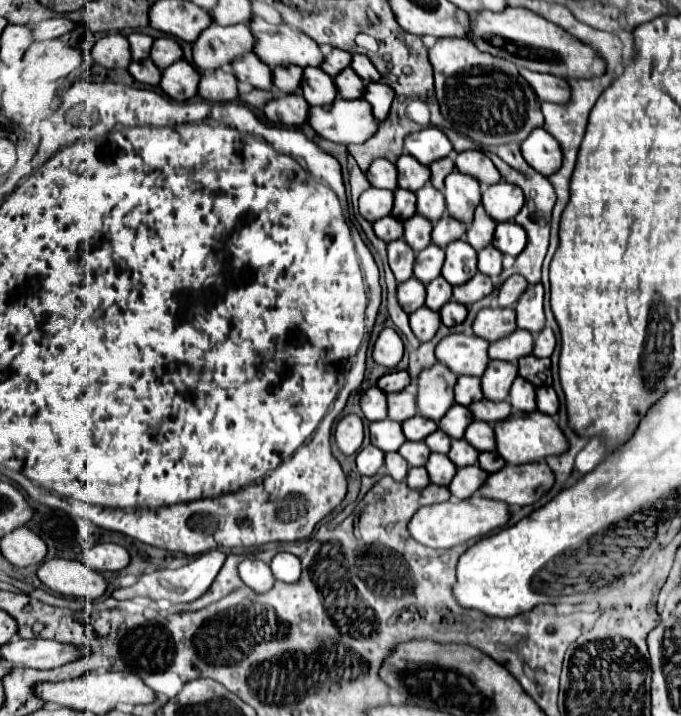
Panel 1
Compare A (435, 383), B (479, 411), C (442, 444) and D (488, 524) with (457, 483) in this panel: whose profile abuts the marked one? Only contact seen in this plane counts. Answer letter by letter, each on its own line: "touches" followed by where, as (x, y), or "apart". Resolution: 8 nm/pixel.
A: apart
B: apart
C: apart
D: touches (464, 498)

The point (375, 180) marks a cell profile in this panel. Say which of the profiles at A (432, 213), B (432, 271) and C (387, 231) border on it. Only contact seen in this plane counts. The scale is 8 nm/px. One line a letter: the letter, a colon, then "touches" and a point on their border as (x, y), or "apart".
A: apart
B: apart
C: apart

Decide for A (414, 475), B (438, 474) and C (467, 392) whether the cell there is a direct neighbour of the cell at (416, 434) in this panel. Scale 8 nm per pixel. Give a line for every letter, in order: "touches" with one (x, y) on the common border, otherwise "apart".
A: apart
B: apart
C: apart

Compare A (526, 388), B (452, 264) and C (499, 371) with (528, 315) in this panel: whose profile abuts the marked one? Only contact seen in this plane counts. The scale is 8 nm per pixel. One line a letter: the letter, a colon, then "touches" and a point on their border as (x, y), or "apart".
A: apart
B: apart
C: apart

